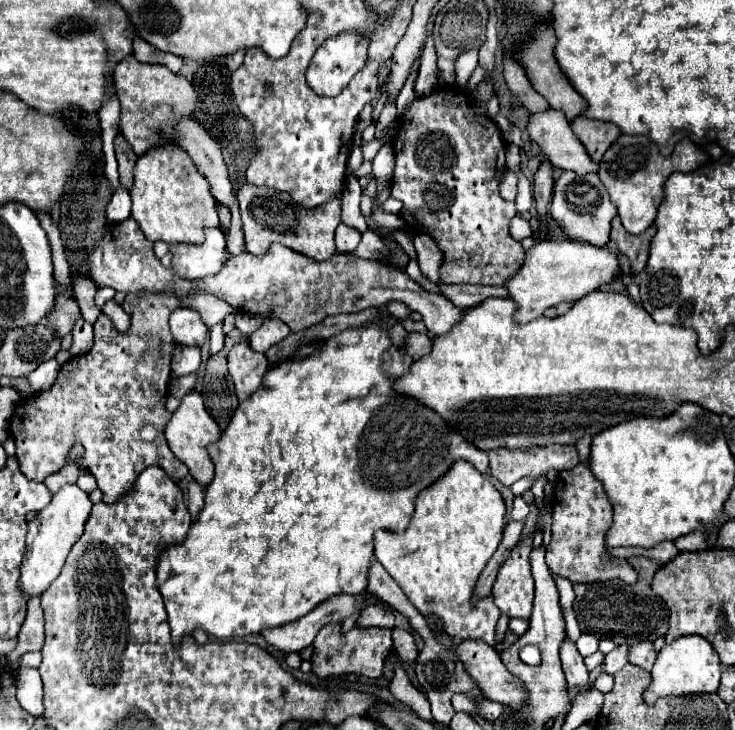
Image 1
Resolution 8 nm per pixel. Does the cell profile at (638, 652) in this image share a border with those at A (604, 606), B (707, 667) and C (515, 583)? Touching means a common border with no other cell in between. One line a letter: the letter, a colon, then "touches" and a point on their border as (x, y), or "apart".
A: touches (640, 642)
B: touches (654, 662)
C: apart

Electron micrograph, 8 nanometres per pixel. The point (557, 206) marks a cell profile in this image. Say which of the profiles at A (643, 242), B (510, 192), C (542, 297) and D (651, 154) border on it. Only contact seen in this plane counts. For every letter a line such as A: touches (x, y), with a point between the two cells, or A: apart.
A: touches (610, 228)
B: apart
C: touches (583, 241)
D: touches (608, 193)

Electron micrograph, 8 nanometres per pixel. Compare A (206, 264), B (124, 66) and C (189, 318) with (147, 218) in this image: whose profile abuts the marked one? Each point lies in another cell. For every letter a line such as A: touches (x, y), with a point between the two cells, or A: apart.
A: touches (197, 243)
B: touches (158, 146)
C: apart

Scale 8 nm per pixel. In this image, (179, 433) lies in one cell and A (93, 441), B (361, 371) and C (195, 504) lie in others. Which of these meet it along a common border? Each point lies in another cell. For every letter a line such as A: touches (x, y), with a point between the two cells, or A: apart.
A: touches (171, 449)
B: touches (211, 458)
C: touches (199, 484)

